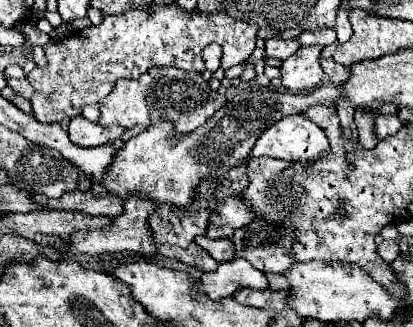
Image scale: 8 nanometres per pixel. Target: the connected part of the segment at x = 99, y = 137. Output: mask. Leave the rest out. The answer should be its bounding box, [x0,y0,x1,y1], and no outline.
[67,116,121,148]

